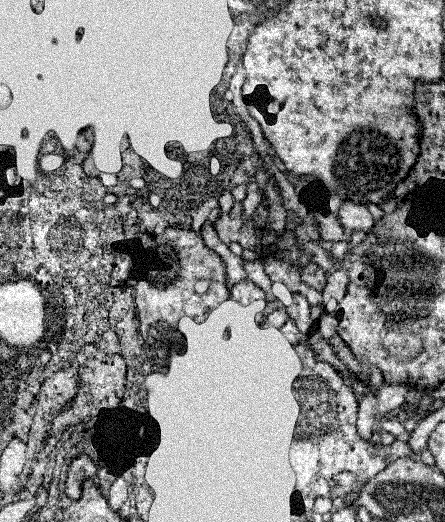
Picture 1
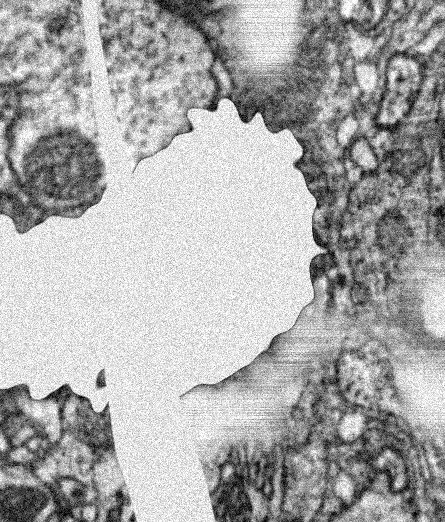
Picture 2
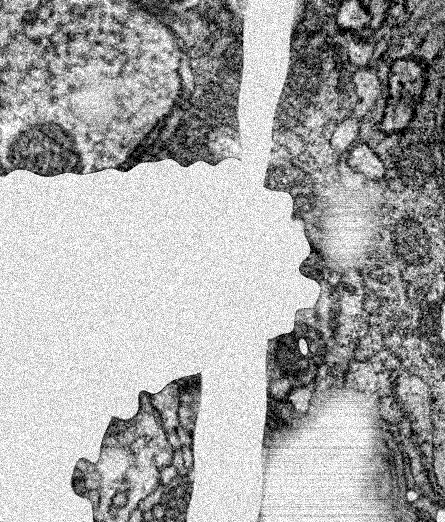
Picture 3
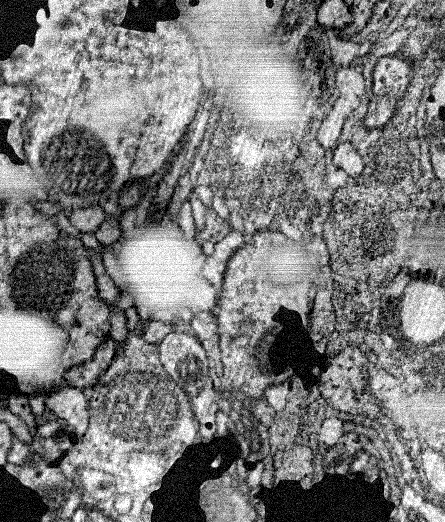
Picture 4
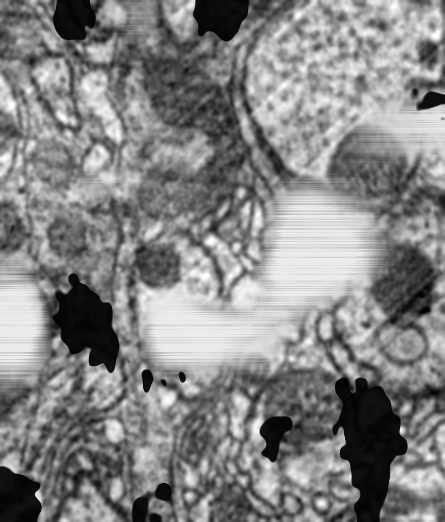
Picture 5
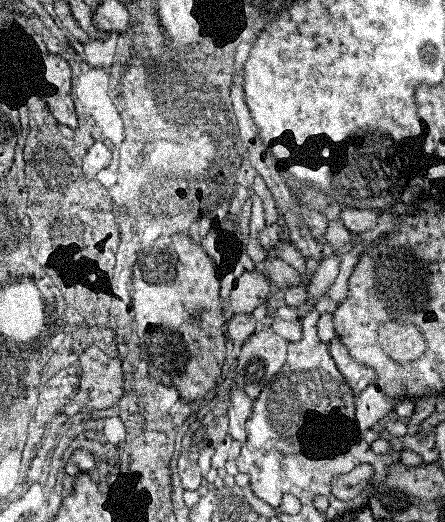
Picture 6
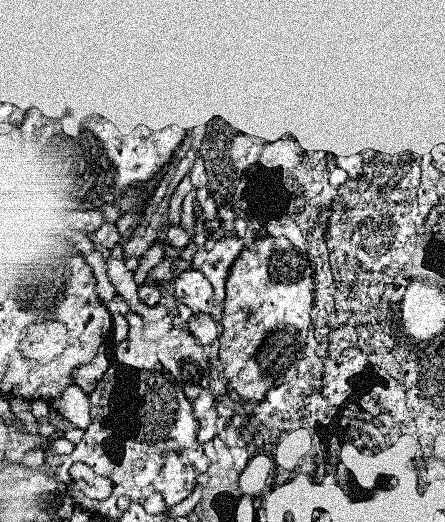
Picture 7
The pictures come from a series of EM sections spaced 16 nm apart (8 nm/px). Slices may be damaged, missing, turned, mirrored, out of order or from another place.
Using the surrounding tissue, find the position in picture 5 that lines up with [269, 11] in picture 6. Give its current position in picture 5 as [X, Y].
[269, 11]

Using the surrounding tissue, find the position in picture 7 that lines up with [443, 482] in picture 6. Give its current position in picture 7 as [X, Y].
[1, 482]

